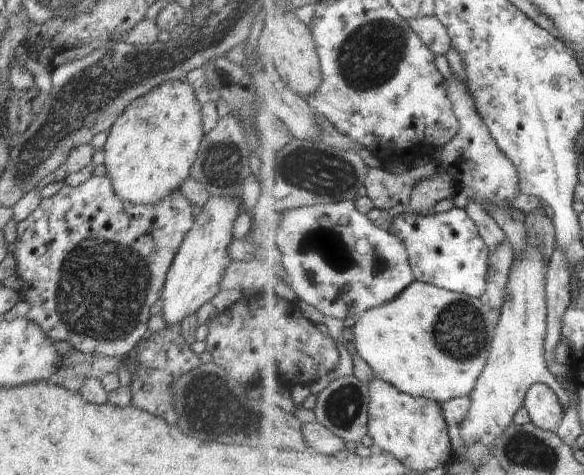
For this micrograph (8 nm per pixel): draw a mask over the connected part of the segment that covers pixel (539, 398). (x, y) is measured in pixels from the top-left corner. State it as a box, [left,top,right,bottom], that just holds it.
[525,384,566,432]

